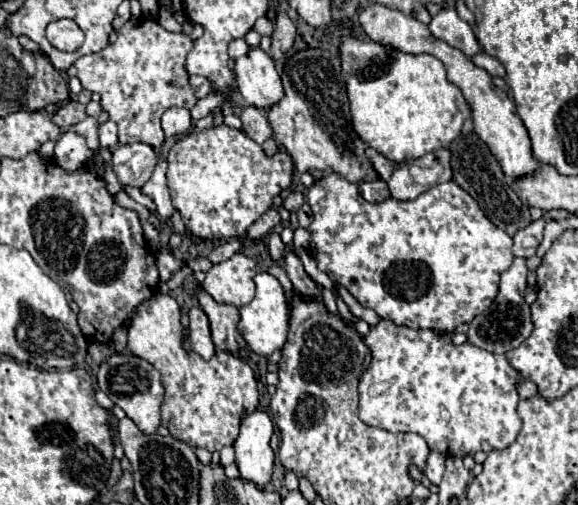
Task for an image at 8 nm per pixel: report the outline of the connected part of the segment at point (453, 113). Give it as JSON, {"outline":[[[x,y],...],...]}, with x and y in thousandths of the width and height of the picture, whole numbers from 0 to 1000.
{"outline":[[[590,71],[590,154],[604,190],[604,218],[611,234],[611,257],[621,273],[680,321],[708,321],[728,313],[739,301],[773,293],[798,261],[801,242],[815,230],[815,218],[798,178],[770,154],[763,119],[746,107],[701,107],[676,91],[652,87],[614,71]]]}

